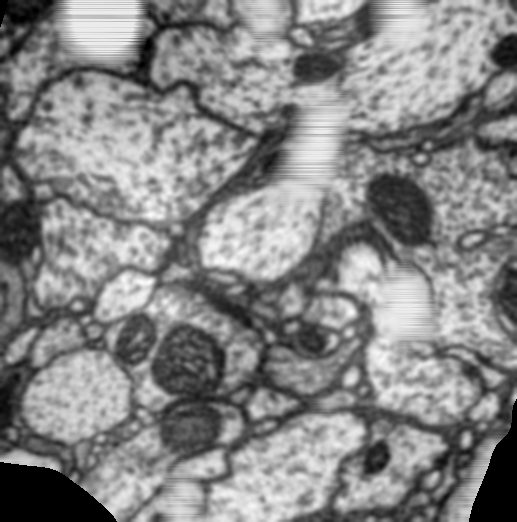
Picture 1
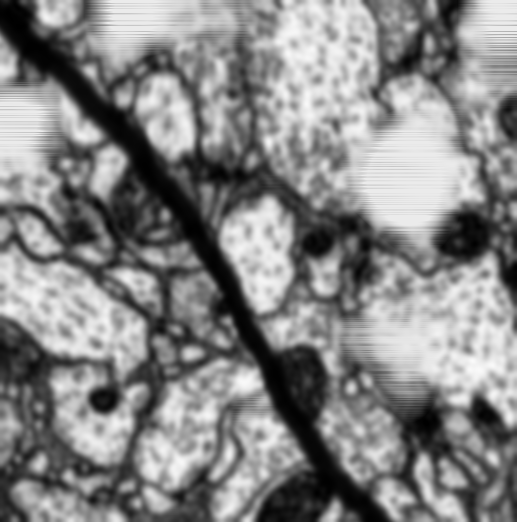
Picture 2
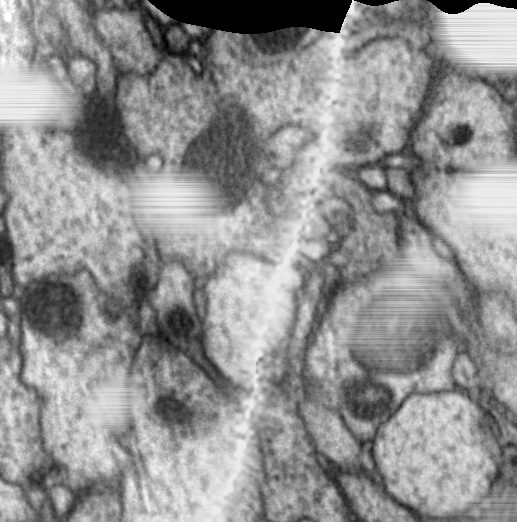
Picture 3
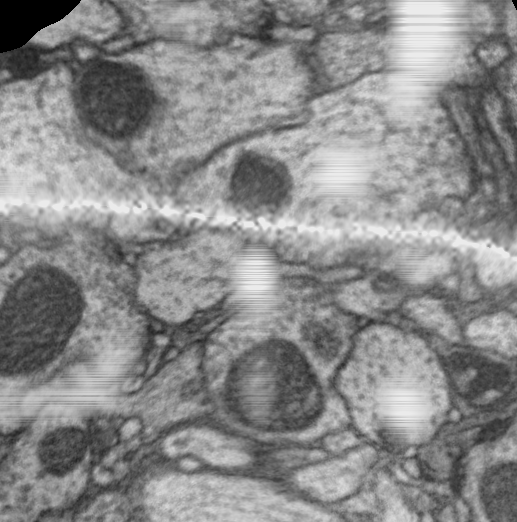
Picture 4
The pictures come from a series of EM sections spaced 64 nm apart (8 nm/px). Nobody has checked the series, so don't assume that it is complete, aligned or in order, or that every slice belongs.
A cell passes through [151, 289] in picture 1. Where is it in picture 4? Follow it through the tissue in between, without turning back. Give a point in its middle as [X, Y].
[361, 298]

